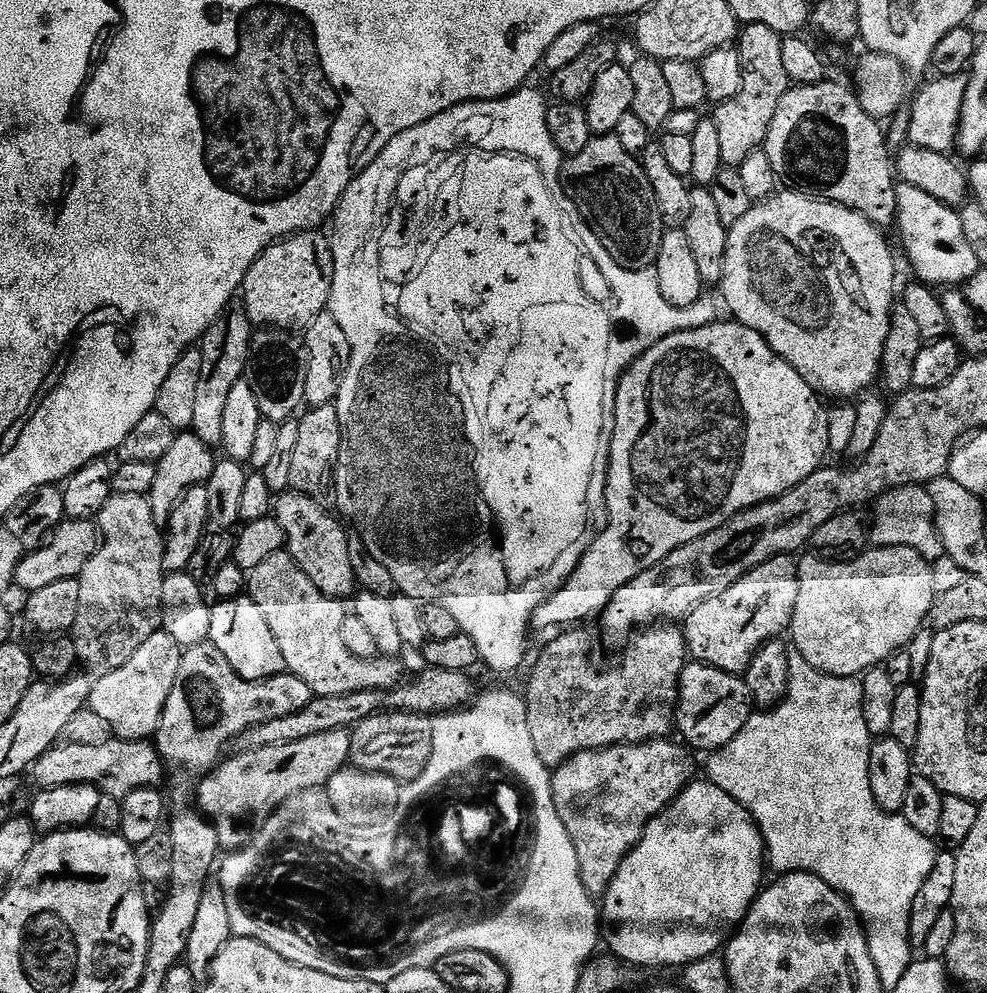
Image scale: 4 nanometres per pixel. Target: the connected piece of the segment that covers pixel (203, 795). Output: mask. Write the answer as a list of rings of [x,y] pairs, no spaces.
[[[347,728],[326,730],[326,734],[313,734],[311,738],[290,742],[282,746],[266,746],[262,750],[250,750],[232,754],[216,765],[199,781],[194,792],[194,804],[214,826],[218,834],[218,842],[225,853],[235,853],[251,845],[252,838],[288,799],[304,791],[323,789],[349,763],[352,754],[352,732]]]

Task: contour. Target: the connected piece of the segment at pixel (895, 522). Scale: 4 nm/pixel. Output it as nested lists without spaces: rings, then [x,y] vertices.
[[[908,485],[894,488],[885,492],[875,501],[873,510],[875,516],[873,514],[869,527],[869,541],[873,547],[906,546],[908,549],[916,550],[925,561],[932,564],[934,588],[937,595],[954,590],[959,583],[965,580],[967,573],[962,571],[952,558],[944,555],[945,547],[942,546],[941,536],[937,532],[936,511],[927,487]]]

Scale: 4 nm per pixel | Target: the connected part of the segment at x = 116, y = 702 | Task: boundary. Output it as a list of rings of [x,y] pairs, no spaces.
[[[157,630],[134,650],[134,655],[118,670],[95,677],[88,707],[110,725],[113,737],[118,740],[148,740],[155,737],[162,722],[162,710],[170,690],[174,690],[174,678],[178,678],[178,666],[182,649],[170,634]]]

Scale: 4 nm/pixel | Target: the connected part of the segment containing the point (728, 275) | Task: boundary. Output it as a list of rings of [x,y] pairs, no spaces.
[[[799,190],[777,191],[766,200],[753,203],[752,209],[738,222],[731,224],[728,230],[726,242],[726,260],[724,262],[724,300],[732,311],[731,319],[737,324],[744,324],[750,330],[762,334],[762,338],[773,348],[784,361],[814,389],[821,397],[840,396],[836,398],[856,398],[869,391],[872,384],[877,383],[880,376],[880,363],[882,362],[882,350],[886,346],[886,334],[890,334],[890,318],[894,301],[892,295],[896,292],[896,260],[892,257],[892,248],[888,240],[883,236],[877,225],[871,224],[861,212],[855,208],[843,208],[840,204],[833,204],[830,200],[822,200],[809,196],[807,192]]]

